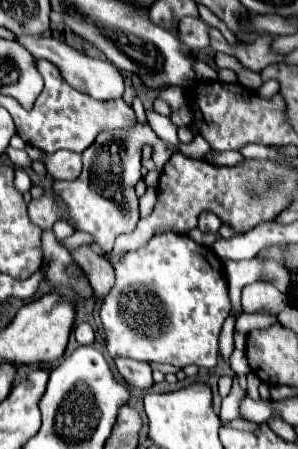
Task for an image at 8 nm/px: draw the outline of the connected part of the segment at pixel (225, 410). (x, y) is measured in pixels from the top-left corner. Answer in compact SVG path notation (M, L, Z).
M236 375L232 377L233 385L229 395L222 399L219 418L224 423L228 423L239 417L239 405L246 395L240 388Z

